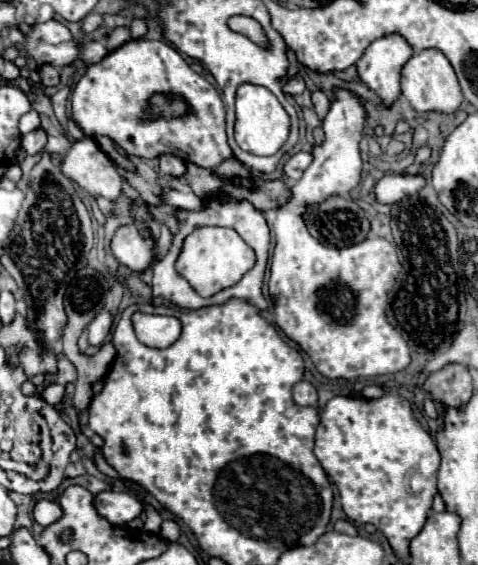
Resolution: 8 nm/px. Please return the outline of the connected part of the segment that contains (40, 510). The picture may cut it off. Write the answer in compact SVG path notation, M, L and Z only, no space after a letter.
M41 499L41 501L37 501L37 505L35 505L35 509L33 509L33 515L35 515L35 521L37 521L41 527L47 527L47 525L51 525L53 521L61 519L61 505L57 505L57 501Z

